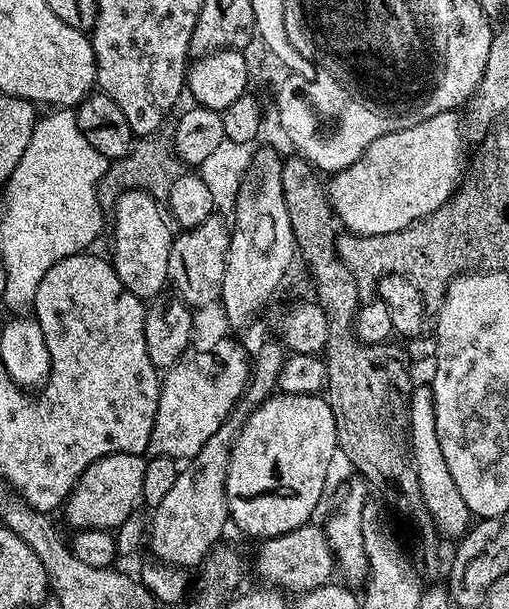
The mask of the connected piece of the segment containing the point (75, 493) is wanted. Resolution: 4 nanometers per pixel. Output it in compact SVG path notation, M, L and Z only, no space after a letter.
M112 453L93 461L79 476L78 482L64 503L66 520L74 530L116 530L127 516L136 510L143 492L144 468L147 459L143 455Z

